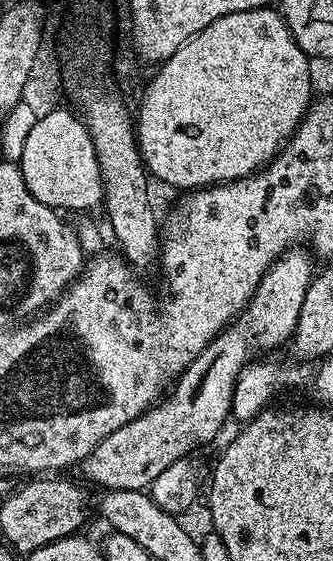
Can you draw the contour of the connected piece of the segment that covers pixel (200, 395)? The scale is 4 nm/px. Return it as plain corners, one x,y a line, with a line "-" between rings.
299,246
287,249
279,259
274,260
269,271
258,281
257,290
251,296
247,307
205,346
205,350
201,350
201,354
197,354
197,358
193,358
193,362
189,362
187,369
174,381
170,395
160,399
137,418
133,418
133,422
120,424
117,430
113,430
113,434
109,434
109,438
102,440
88,456
82,457
81,469
83,468
84,476
82,479
100,484
100,489
103,490
120,488
142,492
150,489
154,479
173,462
191,454
198,444
209,443
231,416
233,394
244,368
256,358
271,354
274,348
281,347
283,343
286,345
292,339
301,315
302,302
313,279
311,260
313,261
312,253

